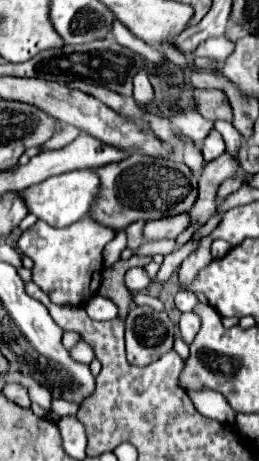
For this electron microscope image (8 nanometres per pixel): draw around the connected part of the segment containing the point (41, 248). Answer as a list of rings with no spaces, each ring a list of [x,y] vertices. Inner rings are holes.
[[[84,218],[66,228],[54,228],[38,220],[32,228],[22,232],[18,240],[18,248],[22,256],[34,260],[32,280],[50,296],[54,304],[82,306],[88,302],[88,298],[96,294],[100,286],[100,274],[104,266],[102,250],[112,238],[114,238],[114,230],[98,224],[92,218]]]

